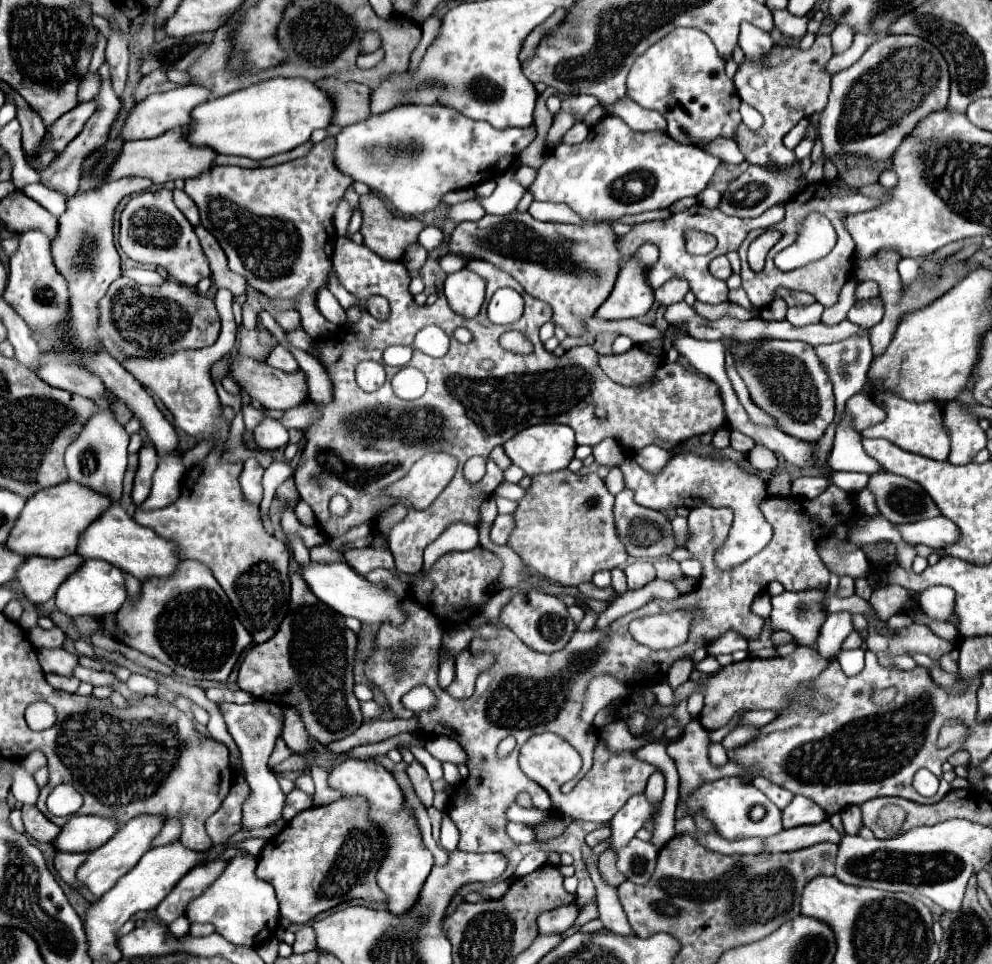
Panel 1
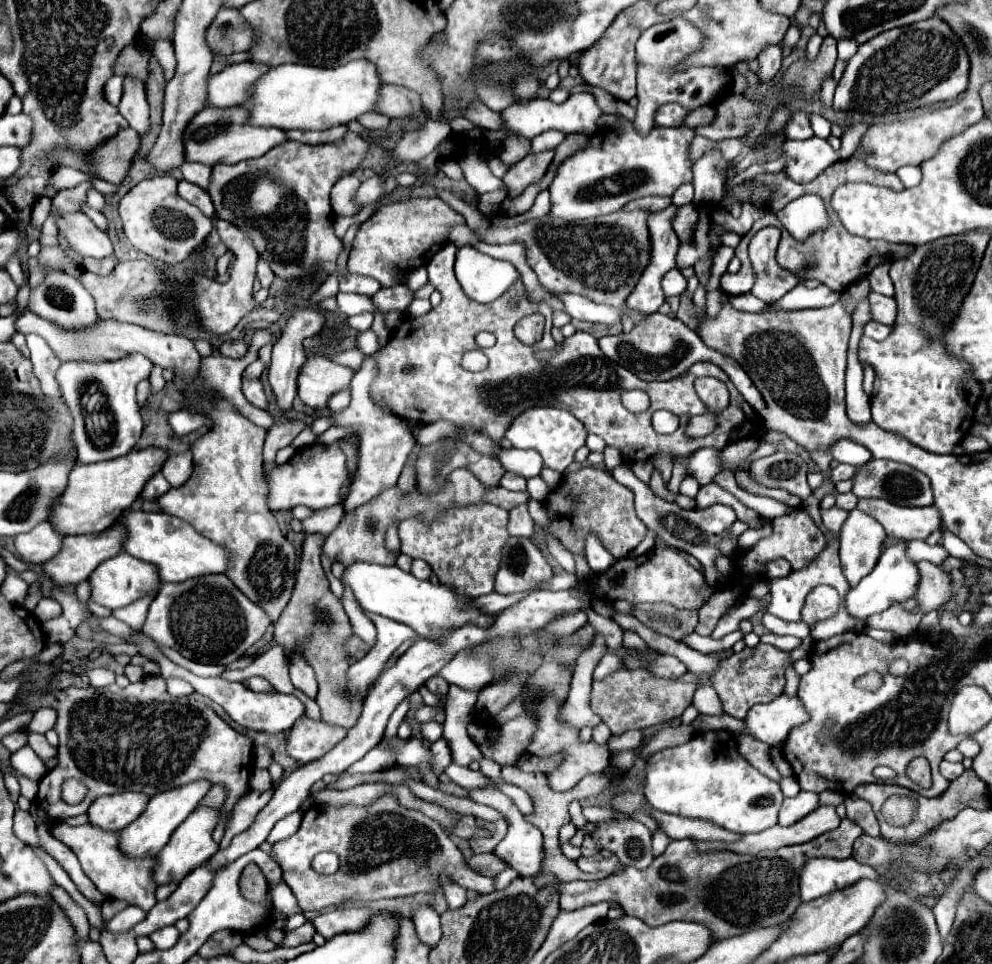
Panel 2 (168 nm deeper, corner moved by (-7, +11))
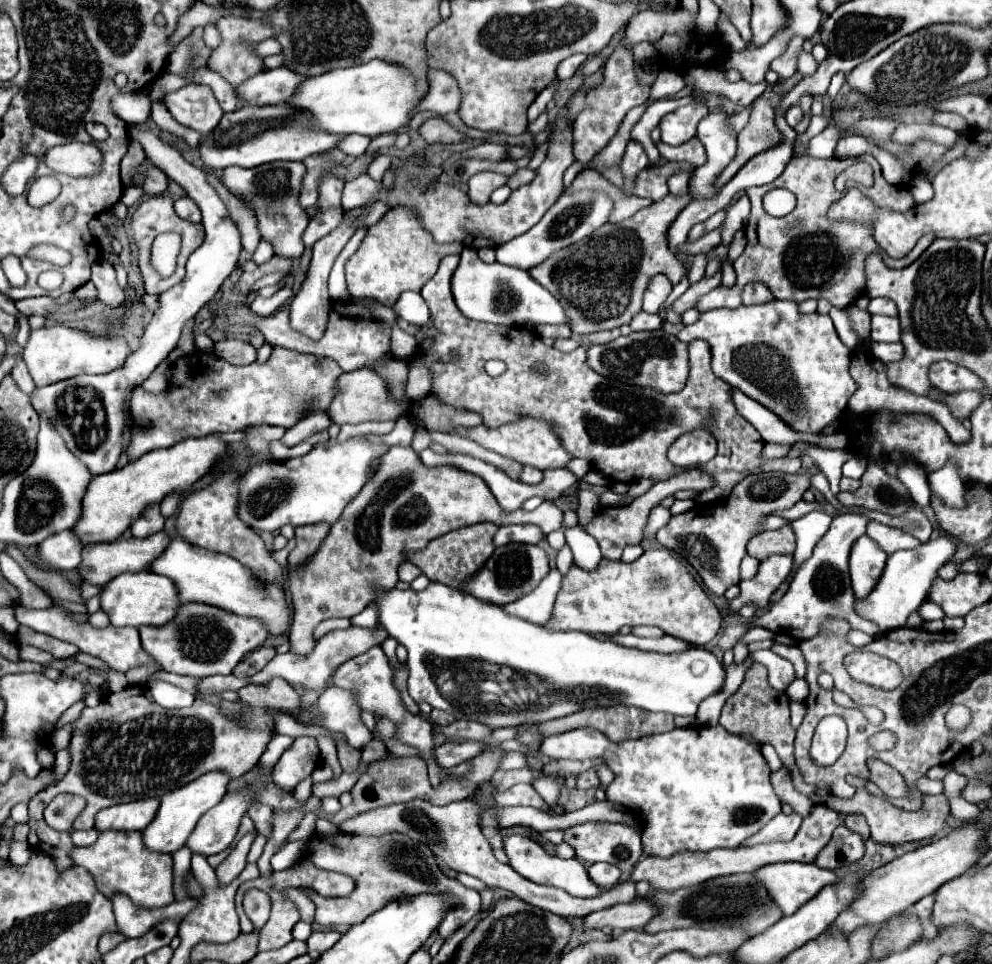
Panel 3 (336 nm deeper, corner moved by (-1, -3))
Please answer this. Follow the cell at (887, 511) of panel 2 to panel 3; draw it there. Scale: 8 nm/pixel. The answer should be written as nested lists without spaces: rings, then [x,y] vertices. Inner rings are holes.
[[[868,521],[866,533],[888,555],[892,555],[894,551],[900,551],[900,549],[912,549],[912,547],[920,545],[920,541],[916,537],[912,537],[910,533],[904,533],[898,527],[890,527],[890,525],[884,525],[884,523],[878,523],[878,521]]]

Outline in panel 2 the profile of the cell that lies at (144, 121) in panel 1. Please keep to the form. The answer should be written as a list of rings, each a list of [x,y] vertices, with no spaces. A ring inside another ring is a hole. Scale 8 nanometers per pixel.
[[[254,61],[228,65],[222,73],[208,77],[208,103],[212,107],[234,107],[246,103],[254,81],[268,71],[268,65],[256,65]]]

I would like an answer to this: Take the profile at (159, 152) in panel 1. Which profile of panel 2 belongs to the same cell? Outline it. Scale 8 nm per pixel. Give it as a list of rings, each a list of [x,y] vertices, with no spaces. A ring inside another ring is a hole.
[[[242,105],[226,107],[226,109],[204,109],[194,117],[190,129],[186,129],[186,161],[198,161],[206,165],[216,163],[238,163],[244,159],[260,157],[276,145],[288,141],[286,131],[282,129],[268,129],[268,127],[252,127],[248,125],[248,111]]]

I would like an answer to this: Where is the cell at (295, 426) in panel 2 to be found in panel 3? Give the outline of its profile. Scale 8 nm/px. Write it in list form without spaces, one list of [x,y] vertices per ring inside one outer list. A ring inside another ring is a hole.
[[[322,411],[310,413],[310,415],[306,415],[304,419],[300,419],[294,427],[290,427],[290,429],[284,433],[284,437],[280,439],[280,443],[284,443],[286,447],[294,447],[294,445],[298,445],[300,441],[304,441],[306,437],[310,437],[310,435],[322,431],[322,429],[328,429],[330,423],[332,423],[332,421],[330,421],[330,417],[328,417],[326,413],[322,413]]]

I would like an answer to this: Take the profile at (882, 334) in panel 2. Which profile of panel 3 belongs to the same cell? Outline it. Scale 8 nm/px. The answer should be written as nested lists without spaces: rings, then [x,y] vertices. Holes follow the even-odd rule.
[[[872,343],[872,355],[876,355],[880,361],[890,363],[890,361],[898,361],[902,357],[902,343]]]

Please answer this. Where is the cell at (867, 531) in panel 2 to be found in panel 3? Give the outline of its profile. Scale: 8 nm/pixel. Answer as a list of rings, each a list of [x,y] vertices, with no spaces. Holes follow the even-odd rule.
[[[862,535],[854,545],[850,553],[850,581],[856,599],[866,597],[876,581],[882,575],[882,569],[886,565],[888,555],[868,539],[868,535]]]

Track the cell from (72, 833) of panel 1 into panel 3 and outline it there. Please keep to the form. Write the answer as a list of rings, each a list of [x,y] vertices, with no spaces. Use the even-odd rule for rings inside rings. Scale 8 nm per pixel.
[[[142,799],[102,809],[96,813],[94,827],[98,831],[142,831],[154,819],[158,805],[158,799]]]

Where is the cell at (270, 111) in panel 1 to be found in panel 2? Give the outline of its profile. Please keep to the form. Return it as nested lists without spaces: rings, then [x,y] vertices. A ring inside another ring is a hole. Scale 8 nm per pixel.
[[[354,59],[340,67],[312,67],[312,65],[278,65],[272,67],[270,73],[260,77],[252,87],[252,99],[246,103],[250,109],[250,125],[262,127],[278,127],[278,129],[330,129],[336,125],[346,125],[356,121],[364,113],[376,113],[378,105],[378,89],[382,87],[382,79],[378,77],[376,65],[368,59]]]

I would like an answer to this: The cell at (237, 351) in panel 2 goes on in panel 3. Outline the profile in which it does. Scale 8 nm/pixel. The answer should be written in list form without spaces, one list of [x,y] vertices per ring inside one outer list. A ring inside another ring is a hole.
[[[222,339],[214,345],[214,351],[220,359],[232,365],[250,365],[256,361],[256,349],[250,343],[242,343],[236,339]]]

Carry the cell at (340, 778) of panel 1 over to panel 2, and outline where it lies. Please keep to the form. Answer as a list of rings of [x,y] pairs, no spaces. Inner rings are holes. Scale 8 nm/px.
[[[420,907],[414,915],[414,925],[416,925],[416,935],[418,939],[428,945],[436,947],[440,941],[440,917],[432,907]]]

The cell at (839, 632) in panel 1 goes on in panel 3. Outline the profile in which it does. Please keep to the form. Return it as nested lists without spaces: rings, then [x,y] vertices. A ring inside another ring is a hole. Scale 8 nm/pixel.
[[[942,535],[938,539],[922,543],[916,549],[892,553],[886,561],[886,567],[876,587],[868,593],[868,597],[856,599],[856,613],[876,623],[882,633],[906,627],[906,619],[910,617],[910,613],[914,613],[920,607],[920,603],[924,603],[928,589],[936,577],[936,571],[952,559],[954,551],[956,551],[956,543],[950,537]]]

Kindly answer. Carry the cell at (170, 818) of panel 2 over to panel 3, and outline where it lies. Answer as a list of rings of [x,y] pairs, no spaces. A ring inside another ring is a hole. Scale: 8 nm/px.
[[[210,773],[210,775],[202,775],[200,779],[196,779],[194,783],[188,783],[168,795],[164,795],[164,799],[160,801],[158,813],[152,819],[152,823],[142,831],[142,839],[144,845],[148,845],[148,851],[158,851],[158,853],[174,853],[180,847],[184,847],[188,835],[192,833],[196,821],[208,811],[212,809],[216,803],[222,801],[224,793],[226,793],[226,785],[228,785],[228,775],[222,773]]]

